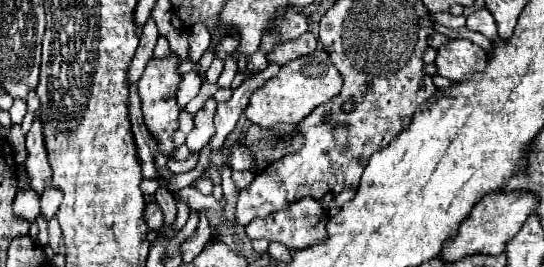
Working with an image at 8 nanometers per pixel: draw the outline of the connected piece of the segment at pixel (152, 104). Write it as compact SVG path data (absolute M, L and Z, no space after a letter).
M170 53L164 59L156 59L152 57L142 73L142 77L138 79L138 95L142 101L142 113L144 113L144 123L150 129L150 133L158 139L160 143L160 151L166 155L172 155L174 151L174 143L172 143L172 133L178 127L178 113L180 113L180 105L176 101L176 91L182 83L182 73L180 73L180 57L176 53Z

